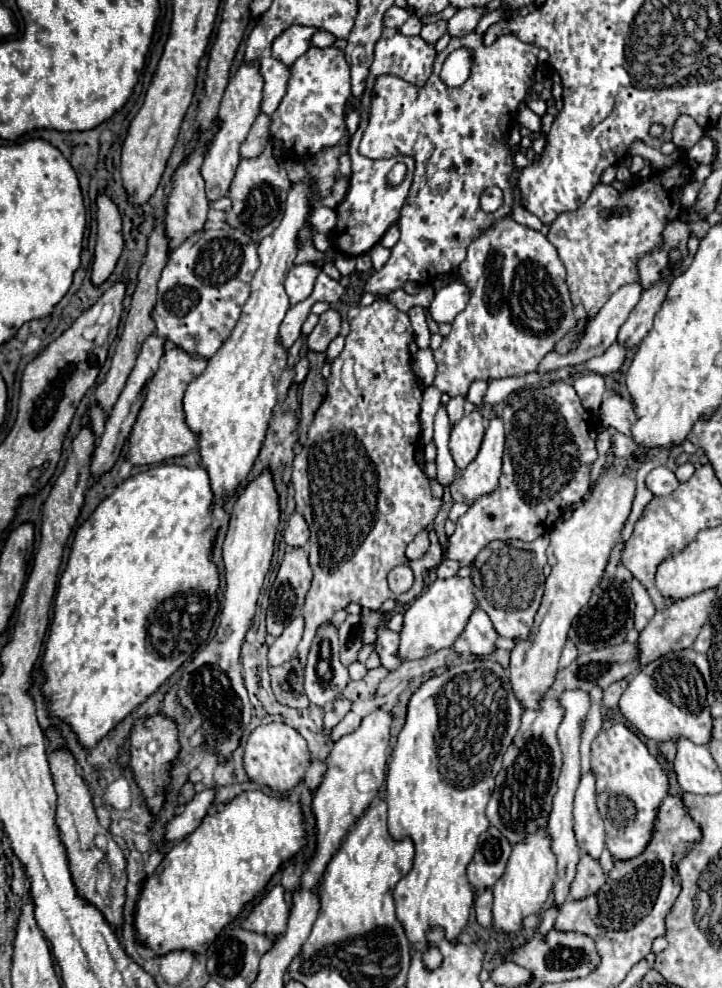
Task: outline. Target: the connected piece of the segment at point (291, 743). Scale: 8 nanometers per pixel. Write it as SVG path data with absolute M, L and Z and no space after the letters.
M267 723L257 727L245 745L243 755L245 771L253 783L265 785L273 791L289 791L293 789L305 775L305 769L311 763L311 755L307 749L305 739L285 723Z

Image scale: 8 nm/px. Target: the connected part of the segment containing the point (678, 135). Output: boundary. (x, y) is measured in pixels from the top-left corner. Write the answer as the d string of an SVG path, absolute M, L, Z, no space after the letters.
M681 115L677 119L673 129L673 143L677 149L689 151L701 137L703 137L703 129L689 115Z

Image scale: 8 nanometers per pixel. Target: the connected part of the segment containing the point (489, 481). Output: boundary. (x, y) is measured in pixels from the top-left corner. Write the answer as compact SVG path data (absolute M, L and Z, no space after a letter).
M493 417L485 429L477 457L465 469L461 469L459 477L449 487L453 501L463 501L469 505L479 495L487 495L497 487L501 475L503 441L503 419Z

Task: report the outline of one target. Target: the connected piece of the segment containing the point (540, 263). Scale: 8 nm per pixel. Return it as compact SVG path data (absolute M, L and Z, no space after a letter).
M509 215L497 219L469 243L467 257L459 263L455 275L469 287L469 303L455 317L451 335L445 337L443 345L435 351L437 377L433 381L433 385L439 391L449 393L449 397L465 397L475 379L503 379L535 371L553 345L577 323L565 285L565 267L557 255L557 249L543 233L519 225Z

